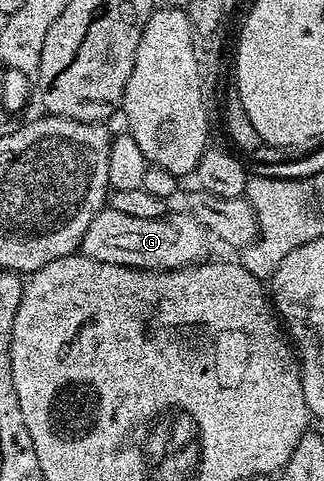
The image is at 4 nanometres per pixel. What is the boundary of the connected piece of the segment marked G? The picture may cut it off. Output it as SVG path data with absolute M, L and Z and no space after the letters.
M105 208L90 220L90 228L80 241L80 250L88 258L106 264L129 266L135 270L181 270L183 266L195 266L207 259L210 235L193 214L165 213L163 218L142 220L139 216L126 216Z

